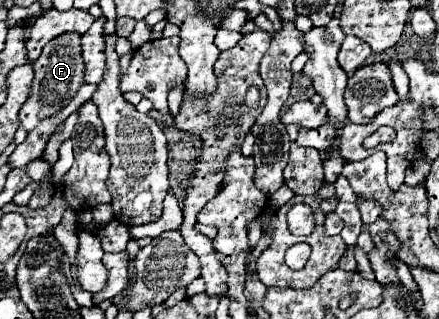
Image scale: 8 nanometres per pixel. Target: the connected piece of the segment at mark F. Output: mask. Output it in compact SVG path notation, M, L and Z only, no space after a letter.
M62 33L58 37L54 37L40 53L40 57L32 63L34 69L34 81L32 81L32 89L30 95L26 99L26 103L22 105L18 117L20 117L20 125L26 131L32 131L38 127L38 123L42 123L44 119L54 117L56 113L60 113L68 103L70 97L76 95L76 91L84 85L84 59L82 59L82 47L80 47L80 35L78 33Z

